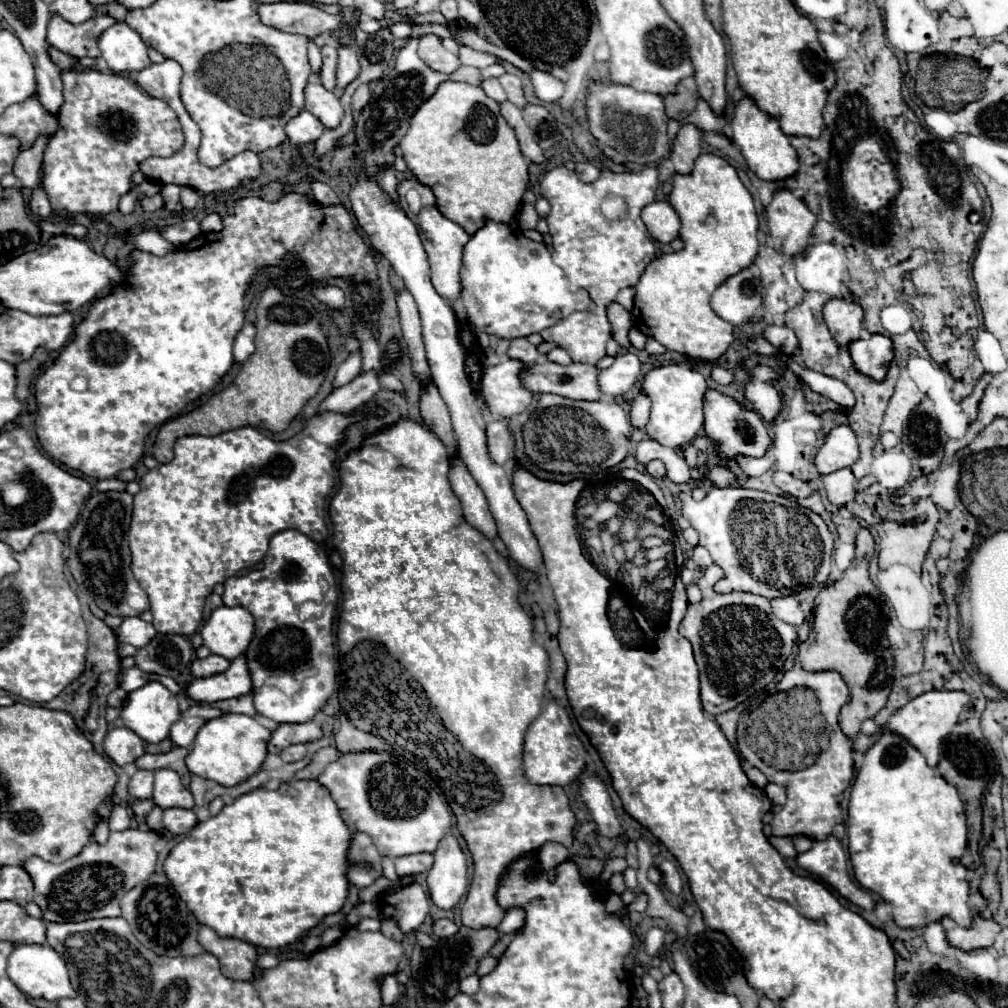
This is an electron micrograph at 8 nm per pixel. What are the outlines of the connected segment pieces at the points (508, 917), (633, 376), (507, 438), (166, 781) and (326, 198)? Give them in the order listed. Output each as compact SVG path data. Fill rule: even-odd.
M513 908L513 910L509 910L509 912L505 914L505 918L501 920L501 924L497 926L497 932L501 932L501 934L509 934L509 932L519 930L521 924L523 924L523 918L525 918L525 914L523 914L521 908Z
M623 352L615 358L615 364L599 372L599 388L609 396L623 396L635 388L641 374L641 362L637 354Z
M495 420L487 424L487 448L495 464L505 464L513 458L513 436L509 432L507 420Z
M155 770L155 790L153 800L161 808L193 808L193 794L181 784L175 770Z
M311 180L311 188L313 188L313 198L319 204L335 204L335 192L321 180Z

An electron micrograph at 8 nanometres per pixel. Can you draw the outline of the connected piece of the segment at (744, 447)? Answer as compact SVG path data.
M709 390L705 394L705 434L715 446L715 454L721 458L723 464L729 464L737 456L751 456L759 458L765 456L765 452L771 448L773 440L769 436L769 430L765 422L761 420L759 412L749 408L747 404L735 400L733 396L727 396L719 390Z

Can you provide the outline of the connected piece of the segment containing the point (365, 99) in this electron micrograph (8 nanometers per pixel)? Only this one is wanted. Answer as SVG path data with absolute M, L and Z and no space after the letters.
M361 84L361 86L355 90L355 94L353 94L351 108L353 108L355 112L359 112L359 110L363 110L363 108L369 104L369 100L371 100L371 90L369 90L367 84Z

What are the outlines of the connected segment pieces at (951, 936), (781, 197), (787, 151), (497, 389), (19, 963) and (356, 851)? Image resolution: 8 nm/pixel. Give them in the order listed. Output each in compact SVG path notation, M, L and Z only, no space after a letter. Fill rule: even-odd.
M979 914L973 916L971 928L963 928L951 918L943 918L941 924L945 928L947 942L953 948L959 948L965 952L977 950L977 948L989 948L995 942L997 934L1001 932L1001 926L995 920L985 920Z
M777 190L765 212L769 236L773 238L773 248L777 252L795 256L809 244L817 218L801 198L793 196L791 190Z
M743 96L735 104L735 112L731 118L731 128L733 128L733 142L739 146L741 154L747 160L747 166L763 180L781 180L787 176L793 176L797 172L797 152L789 144L789 138L781 132L779 122L771 116L767 116L751 96Z
M505 358L497 366L489 366L483 370L481 394L487 402L491 414L497 416L513 416L521 414L533 400L533 392L523 388L523 380L519 380L519 372L523 372L525 364L521 360Z
M17 944L7 960L7 974L13 984L31 998L59 1000L65 996L75 996L75 988L69 980L69 972L63 964L63 958L47 944Z
M355 832L351 848L349 848L347 862L349 862L347 878L357 888L367 888L379 876L383 876L381 854L377 852L373 840L363 832Z

